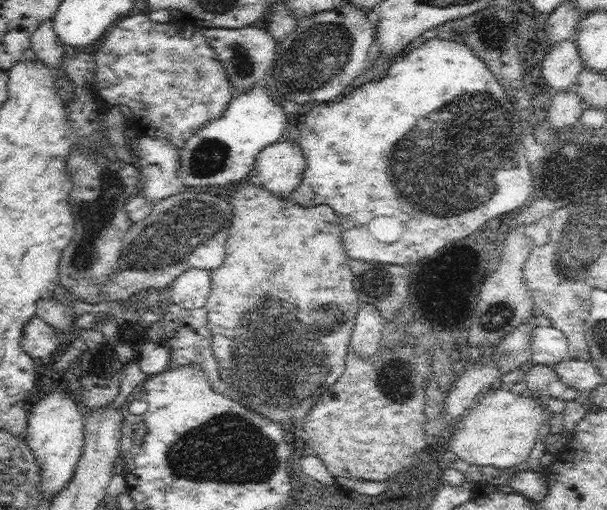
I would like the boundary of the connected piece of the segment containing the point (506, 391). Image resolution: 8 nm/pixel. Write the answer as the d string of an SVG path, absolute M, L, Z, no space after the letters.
M494 386L477 398L476 406L467 411L468 415L458 420L455 431L450 431L450 451L468 464L477 466L492 465L495 468L507 469L529 460L534 445L538 442L538 429L542 423L542 408L528 392L516 394L507 387Z

